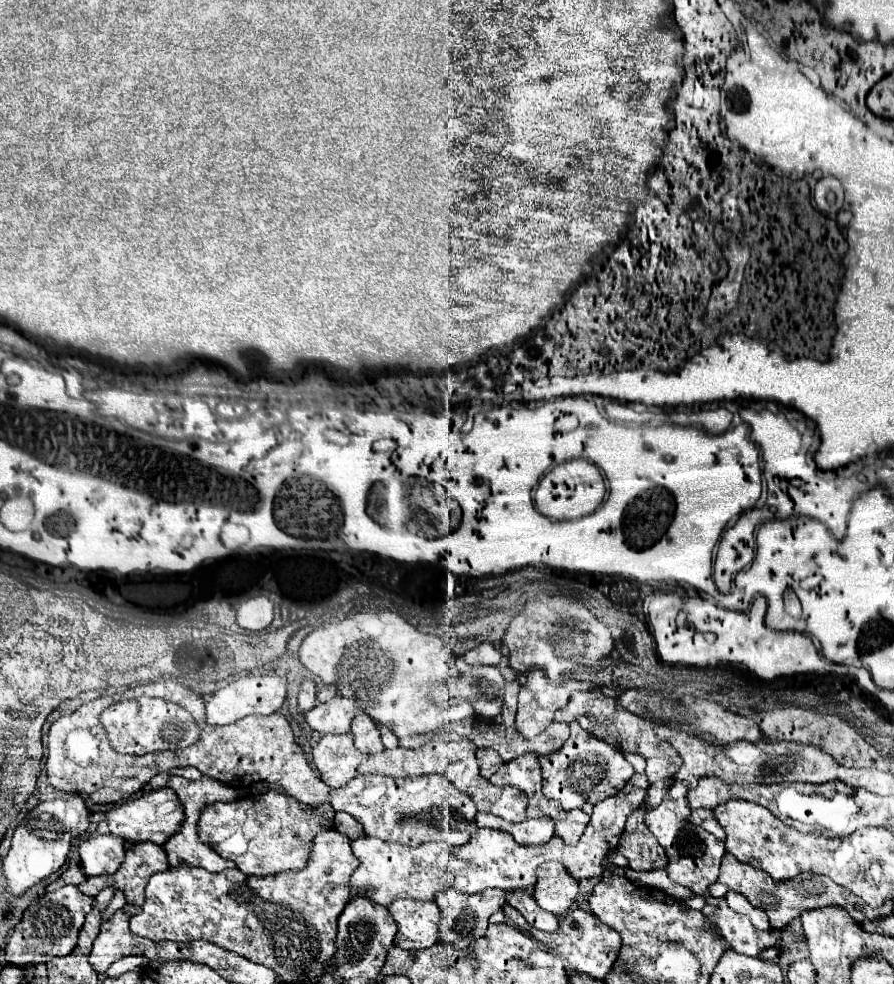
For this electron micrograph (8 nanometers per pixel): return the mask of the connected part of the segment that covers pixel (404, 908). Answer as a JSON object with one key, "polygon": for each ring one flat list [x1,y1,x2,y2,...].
{"polygon":[[397,899,389,907,389,915,397,923,399,931,395,935,395,945,401,949,425,949,439,939,439,907,435,901,415,901,415,899]]}

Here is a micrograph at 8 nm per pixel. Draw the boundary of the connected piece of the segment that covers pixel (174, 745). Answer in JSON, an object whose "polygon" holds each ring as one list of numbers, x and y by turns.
{"polygon":[[135,697,125,699,103,711,101,723,111,739,111,745,119,753,135,753,145,755,151,751,163,749,181,749,189,747,199,737,199,727,191,719,191,715,175,703,167,703,163,699,151,697]]}

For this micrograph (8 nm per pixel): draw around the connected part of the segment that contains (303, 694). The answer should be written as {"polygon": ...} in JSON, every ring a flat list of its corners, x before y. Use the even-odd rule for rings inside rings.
{"polygon":[[303,681,301,691,299,691,299,713,307,713,317,705,317,695,315,695,315,683,313,681]]}

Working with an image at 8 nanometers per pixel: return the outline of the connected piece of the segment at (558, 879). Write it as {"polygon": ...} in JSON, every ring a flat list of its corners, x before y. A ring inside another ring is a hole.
{"polygon":[[547,861,537,867,537,885,535,885,533,897,545,911,555,913,555,915,563,915,571,907,575,895,577,895,577,881,573,877,569,877,569,871,561,863]]}

